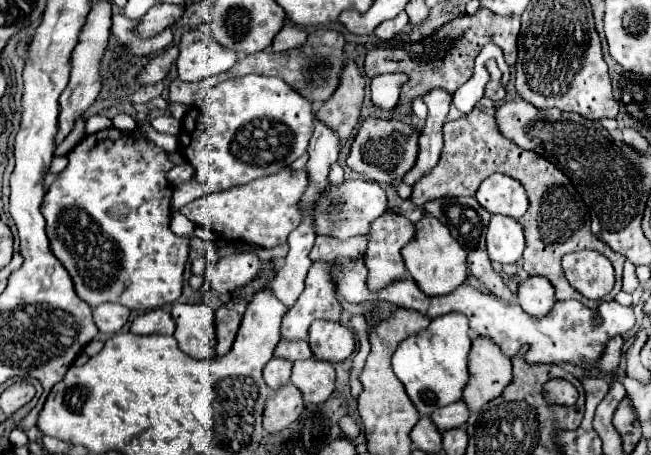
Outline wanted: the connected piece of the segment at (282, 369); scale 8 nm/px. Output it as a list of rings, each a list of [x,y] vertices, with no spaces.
[[[271,358],[271,360],[265,364],[265,370],[263,370],[263,378],[265,378],[267,386],[269,386],[271,390],[285,386],[285,384],[289,382],[291,368],[293,368],[293,362],[289,362],[289,360],[279,360],[279,358]]]

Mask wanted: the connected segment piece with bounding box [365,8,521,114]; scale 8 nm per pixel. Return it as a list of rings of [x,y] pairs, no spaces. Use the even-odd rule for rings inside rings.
[[[481,8],[479,14],[461,16],[451,24],[439,28],[433,38],[427,38],[409,46],[375,46],[367,52],[365,58],[365,74],[369,78],[387,74],[387,72],[405,72],[409,82],[403,84],[403,92],[397,104],[401,114],[411,112],[411,100],[423,96],[431,88],[445,88],[447,92],[455,92],[461,84],[465,84],[473,74],[473,60],[481,52],[485,44],[497,44],[505,60],[517,60],[517,34],[519,34],[519,16],[499,16],[487,8]]]

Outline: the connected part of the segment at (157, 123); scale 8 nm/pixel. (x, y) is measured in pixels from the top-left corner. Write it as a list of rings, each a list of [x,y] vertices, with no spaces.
[[[159,116],[159,118],[153,118],[153,128],[161,134],[179,134],[181,122],[173,116]]]

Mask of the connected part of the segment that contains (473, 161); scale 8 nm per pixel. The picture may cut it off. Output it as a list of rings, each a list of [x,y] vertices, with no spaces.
[[[473,108],[469,114],[465,114],[459,120],[447,122],[443,132],[445,132],[445,136],[443,136],[445,144],[443,144],[441,158],[439,158],[437,166],[413,186],[413,194],[411,194],[413,204],[423,206],[427,200],[435,200],[435,198],[443,198],[443,196],[473,196],[477,192],[479,184],[487,176],[491,176],[495,172],[511,176],[523,184],[527,198],[529,198],[529,210],[525,212],[525,216],[521,216],[517,220],[523,226],[525,240],[527,240],[527,246],[523,252],[523,270],[529,276],[543,274],[545,278],[549,278],[551,284],[555,286],[557,300],[575,298],[575,300],[583,302],[585,306],[595,308],[591,304],[597,304],[597,302],[583,298],[567,282],[567,278],[563,276],[561,258],[563,258],[563,254],[567,254],[571,250],[597,250],[603,256],[607,256],[615,268],[615,288],[607,298],[611,300],[621,290],[621,274],[623,274],[625,256],[613,252],[611,248],[607,248],[607,244],[603,244],[601,240],[597,240],[593,236],[593,232],[589,228],[591,218],[587,216],[587,206],[585,206],[583,198],[579,196],[579,192],[575,190],[571,180],[557,166],[553,166],[543,156],[523,150],[523,148],[515,146],[511,140],[503,138],[495,126],[495,118],[485,114],[479,108]]]

